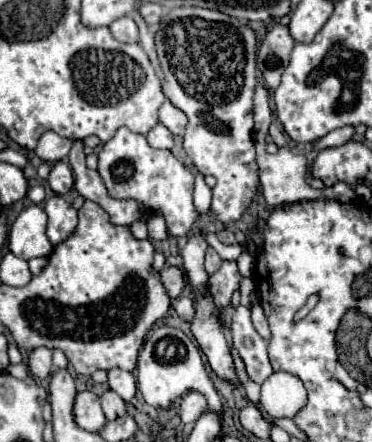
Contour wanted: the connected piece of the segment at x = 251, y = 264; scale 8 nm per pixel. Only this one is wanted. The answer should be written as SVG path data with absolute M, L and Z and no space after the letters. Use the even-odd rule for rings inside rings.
M241 254L241 256L237 258L237 264L239 264L241 276L245 276L245 278L251 278L251 276L253 276L253 268L255 268L255 258L253 258L253 256Z

